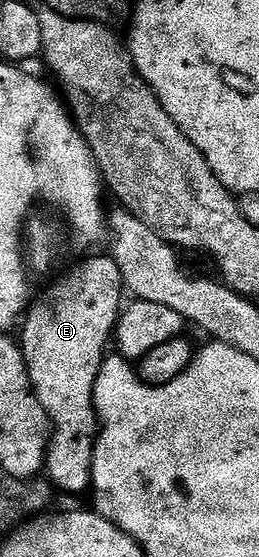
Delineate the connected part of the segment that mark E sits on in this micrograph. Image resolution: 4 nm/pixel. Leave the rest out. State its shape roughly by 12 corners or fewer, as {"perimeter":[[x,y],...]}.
{"perimeter":[[113,256],[27,308],[20,344],[52,426],[44,473],[91,488],[94,384],[124,308]]}

